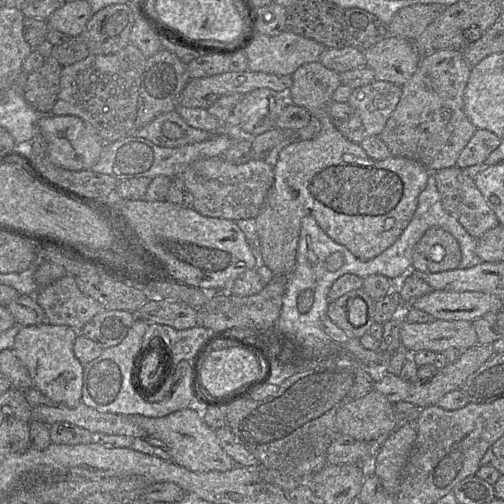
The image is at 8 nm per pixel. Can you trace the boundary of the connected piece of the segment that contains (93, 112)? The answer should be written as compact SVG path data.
M128 44L116 53L90 54L81 61L62 67L59 93L51 113L77 116L89 122L103 143L131 135L146 61L147 57L136 46Z

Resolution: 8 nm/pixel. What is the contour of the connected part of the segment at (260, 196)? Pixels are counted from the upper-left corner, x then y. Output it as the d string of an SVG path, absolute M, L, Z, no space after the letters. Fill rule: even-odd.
M219 156L193 162L176 178L180 178L191 193L192 208L196 212L206 217L235 221L257 217L274 183L274 170L264 159L233 164Z

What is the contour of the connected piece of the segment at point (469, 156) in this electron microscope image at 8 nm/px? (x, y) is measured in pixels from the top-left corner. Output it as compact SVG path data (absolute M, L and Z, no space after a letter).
M477 129L461 151L456 166L465 169L473 165L483 164L500 143L501 138L494 133L485 129Z

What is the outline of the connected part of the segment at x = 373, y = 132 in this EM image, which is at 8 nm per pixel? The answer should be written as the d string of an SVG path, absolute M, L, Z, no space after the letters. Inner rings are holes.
M375 80L368 85L355 88L347 102L352 113L344 121L335 121L336 126L344 137L355 143L361 143L369 136L379 136L399 103L401 95L401 86L381 80Z

